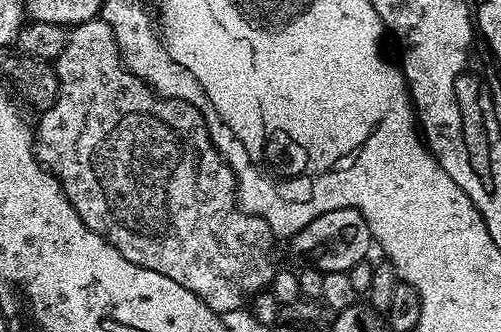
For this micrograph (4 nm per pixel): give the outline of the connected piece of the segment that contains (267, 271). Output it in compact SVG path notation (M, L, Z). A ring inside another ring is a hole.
M103 18L87 20L75 25L69 33L66 46L62 54L54 61L56 77L60 79L60 97L52 108L43 109L40 128L34 134L36 151L40 163L59 180L68 195L69 202L88 227L89 232L96 232L99 236L109 240L113 246L130 262L142 266L146 270L158 270L158 274L166 274L166 278L174 278L178 286L186 286L210 310L221 314L230 310L245 307L255 296L265 291L271 285L278 271L276 264L276 244L278 238L270 230L270 226L260 216L252 216L240 207L240 198L237 191L236 176L232 168L224 161L220 151L212 144L212 135L208 133L208 123L198 108L187 100L169 100L152 90L152 85L145 82L143 76L136 75L135 71L126 63L120 54L120 46L116 41L114 30Z

